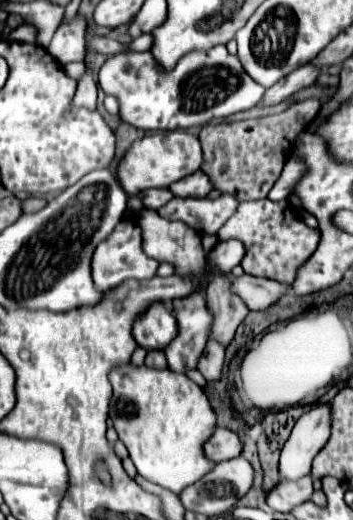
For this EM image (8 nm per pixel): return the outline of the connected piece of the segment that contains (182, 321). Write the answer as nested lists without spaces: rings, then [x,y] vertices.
[[[195,291],[195,295],[187,295],[187,299],[173,299],[173,311],[175,311],[179,335],[165,347],[165,355],[173,371],[185,373],[187,369],[197,367],[197,359],[203,355],[207,337],[211,333],[211,311],[207,311],[205,291]]]

